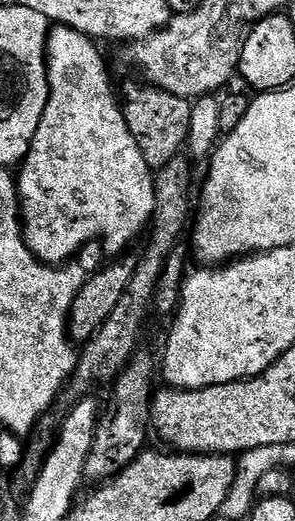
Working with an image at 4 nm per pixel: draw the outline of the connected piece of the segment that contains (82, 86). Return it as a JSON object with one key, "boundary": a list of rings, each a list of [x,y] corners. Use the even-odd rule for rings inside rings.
{"boundary":[[[56,25],[51,30],[47,55],[48,107],[32,140],[32,150],[18,169],[24,239],[40,261],[57,267],[72,261],[85,246],[99,241],[105,254],[123,254],[127,250],[124,248],[149,228],[156,212],[157,178],[126,123],[121,98],[120,101],[116,98],[108,65],[99,48],[93,38],[66,25]]]}

